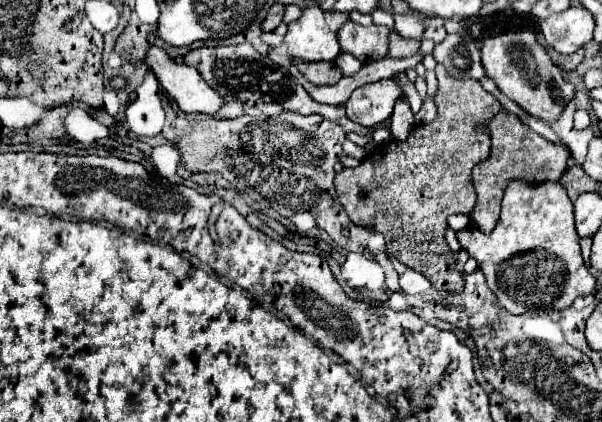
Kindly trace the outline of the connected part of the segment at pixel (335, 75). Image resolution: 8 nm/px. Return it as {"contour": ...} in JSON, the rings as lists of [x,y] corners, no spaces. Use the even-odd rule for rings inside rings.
{"contour":[[[297,62],[297,70],[315,86],[329,86],[341,80],[341,72],[333,62]]]}

